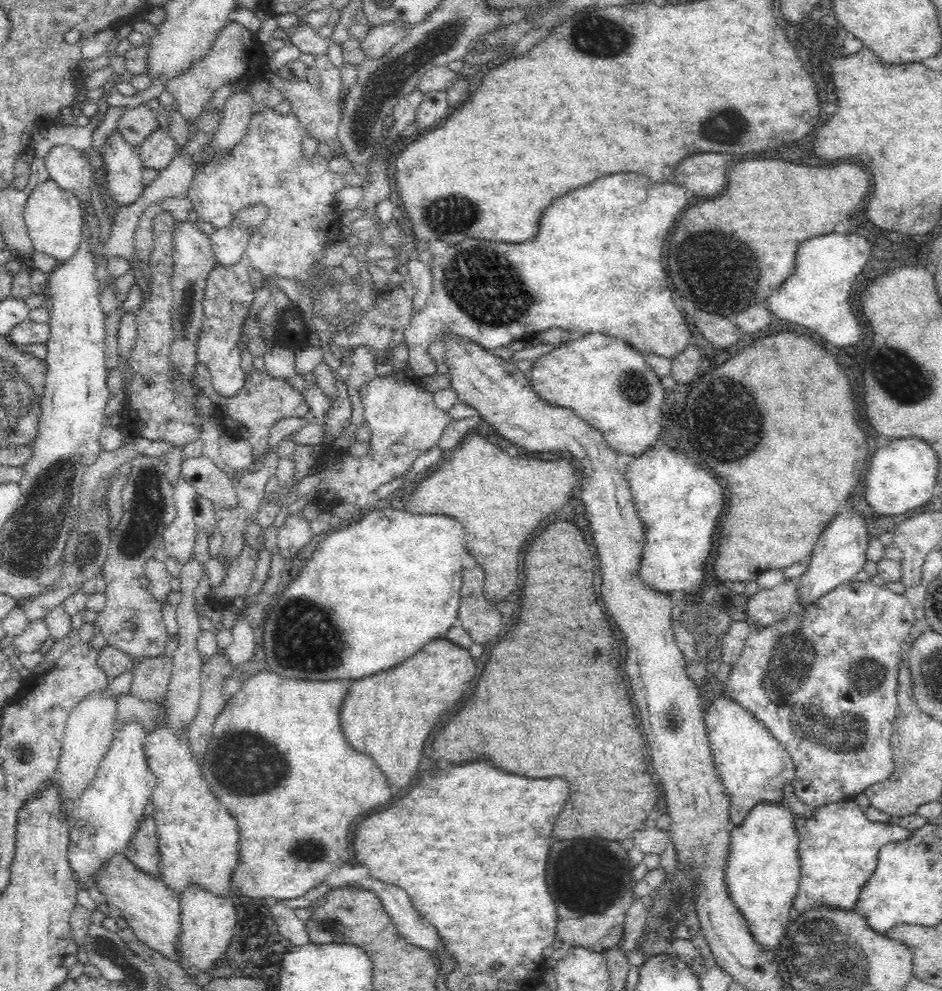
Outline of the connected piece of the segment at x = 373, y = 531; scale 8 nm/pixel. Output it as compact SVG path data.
M374 510L374 512L370 512L370 514L366 514L360 522L354 522L352 526L348 526L348 523L333 529L329 529L323 535L323 540L318 544L316 550L313 552L312 557L307 560L306 565L302 568L300 574L296 579L291 580L288 584L286 590L280 594L280 596L273 598L274 602L270 600L268 602L268 607L266 611L266 617L264 621L264 648L266 648L266 658L268 658L268 666L274 670L274 672L278 672L280 676L286 676L286 678L302 678L302 680L340 680L340 678L350 678L350 680L360 680L360 678L366 678L366 676L370 676L370 674L376 674L376 672L380 672L380 670L388 670L388 668L392 668L392 666L396 666L396 664L400 664L400 662L404 662L404 660L408 660L412 654L416 654L418 650L424 646L424 644L428 644L430 640L434 640L434 638L440 638L440 636L444 636L448 630L450 630L450 626L452 624L458 623L458 610L460 604L460 588L462 588L462 562L460 562L460 554L462 554L462 550L464 550L464 528L460 526L460 522L458 520L454 520L454 518L448 518L448 516L436 516L436 514L424 514L424 516L418 516L418 514L410 514L410 512L400 512L400 510Z

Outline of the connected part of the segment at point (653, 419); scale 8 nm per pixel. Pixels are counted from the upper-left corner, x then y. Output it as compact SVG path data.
M588 334L584 338L565 342L535 360L528 373L530 384L540 398L548 404L569 408L584 422L599 430L605 441L616 452L642 456L648 448L653 448L662 430L662 402L665 390L660 377L646 364L640 351L630 348L626 342L610 340L604 334Z

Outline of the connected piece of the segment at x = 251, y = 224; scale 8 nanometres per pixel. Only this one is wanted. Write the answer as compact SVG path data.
M263 204L242 208L234 212L232 224L210 233L216 263L222 267L236 265L244 255L249 236L261 225L266 215L267 208Z

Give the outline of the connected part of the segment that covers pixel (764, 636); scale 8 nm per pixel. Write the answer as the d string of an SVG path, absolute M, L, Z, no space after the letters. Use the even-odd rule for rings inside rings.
M855 579L840 584L839 587L821 596L815 603L802 605L793 618L786 616L768 626L764 626L764 628L756 628L758 623L749 625L748 638L744 641L738 660L731 668L729 681L723 694L736 701L748 712L751 712L772 733L776 741L784 746L795 765L795 778L791 785L794 788L794 794L802 803L818 808L852 799L861 793L865 793L866 788L892 776L895 765L891 737L893 724L897 718L897 678L901 652L903 651L902 642L907 639L910 628L918 621L914 617L914 609L904 594L894 593L884 585L880 586L873 582Z

